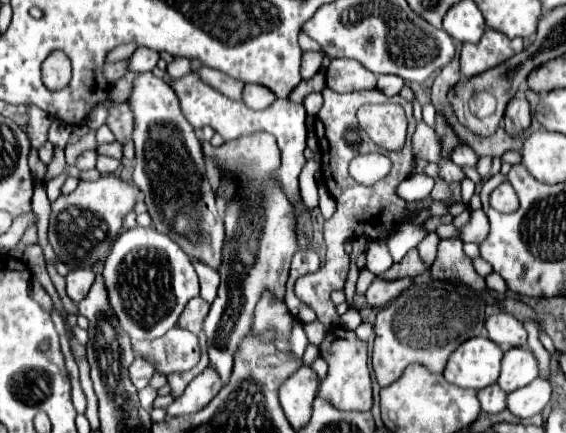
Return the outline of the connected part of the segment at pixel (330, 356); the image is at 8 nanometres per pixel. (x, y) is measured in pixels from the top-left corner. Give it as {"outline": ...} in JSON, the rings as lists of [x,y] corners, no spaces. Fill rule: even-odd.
{"outline":[[[333,326],[329,328],[325,340],[319,344],[319,354],[329,364],[329,372],[327,378],[321,382],[319,396],[343,412],[371,410],[371,376],[367,368],[367,342],[359,340],[353,330],[345,330],[343,326]],[[333,336],[335,340],[329,342],[329,338]]]}

